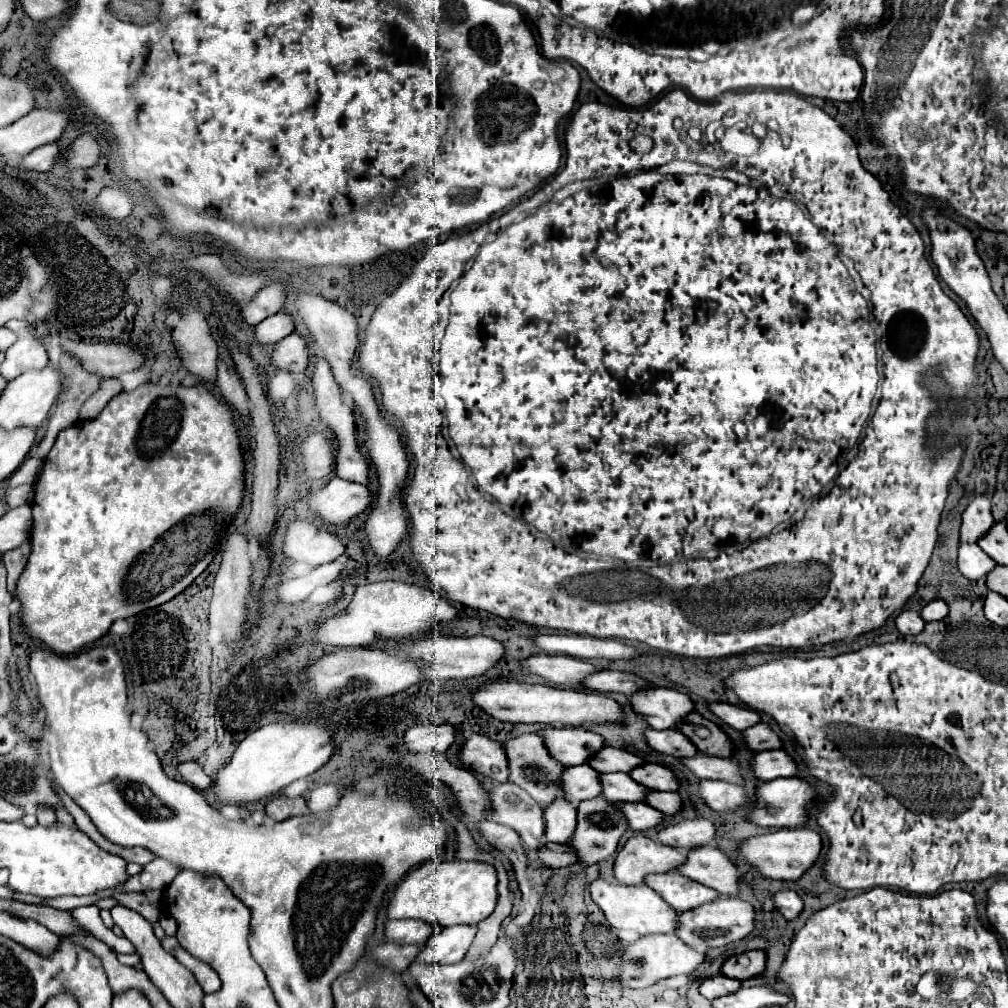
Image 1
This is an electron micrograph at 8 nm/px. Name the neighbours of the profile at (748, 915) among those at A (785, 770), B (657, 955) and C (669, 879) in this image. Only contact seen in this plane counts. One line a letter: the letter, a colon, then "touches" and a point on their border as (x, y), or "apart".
A: apart
B: touches (685, 942)
C: touches (700, 905)

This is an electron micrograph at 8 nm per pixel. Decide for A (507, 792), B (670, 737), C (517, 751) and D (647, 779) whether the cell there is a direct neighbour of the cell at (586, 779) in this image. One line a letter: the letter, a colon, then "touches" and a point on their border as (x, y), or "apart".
A: apart
B: apart
C: touches (561, 783)
D: apart

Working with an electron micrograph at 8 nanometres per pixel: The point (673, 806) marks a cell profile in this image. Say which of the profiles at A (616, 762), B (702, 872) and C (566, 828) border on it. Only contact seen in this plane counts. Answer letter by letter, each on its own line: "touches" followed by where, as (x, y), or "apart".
A: apart
B: apart
C: apart

